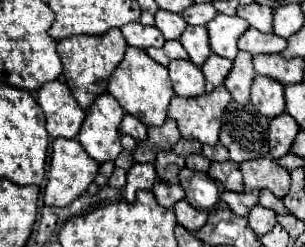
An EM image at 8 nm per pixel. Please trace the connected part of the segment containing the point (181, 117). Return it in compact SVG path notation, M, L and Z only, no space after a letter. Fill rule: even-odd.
M225 86L197 98L173 96L169 104L169 118L177 122L183 138L213 146L219 142L221 118L229 102L231 94Z

